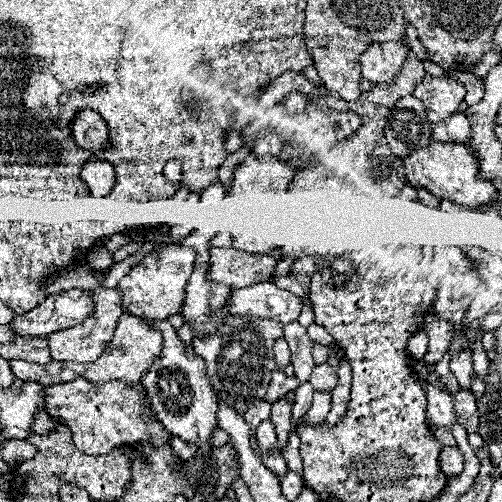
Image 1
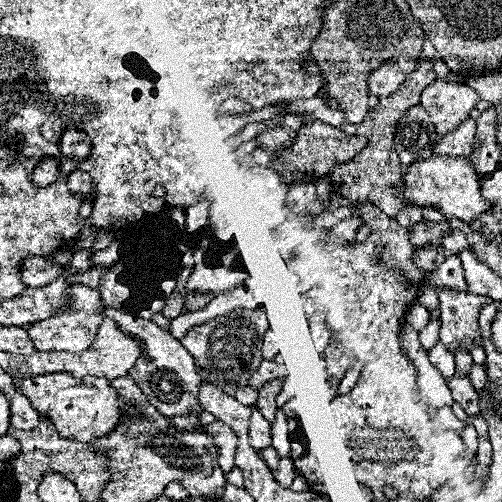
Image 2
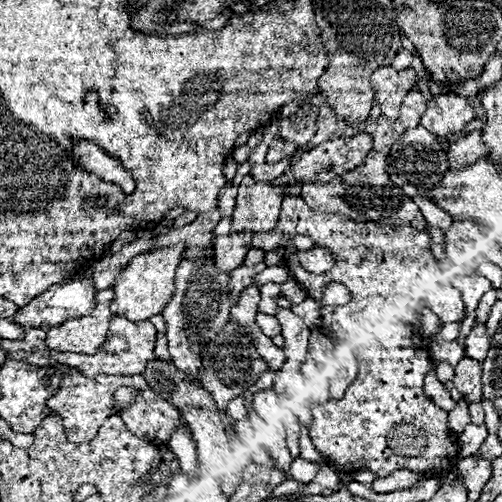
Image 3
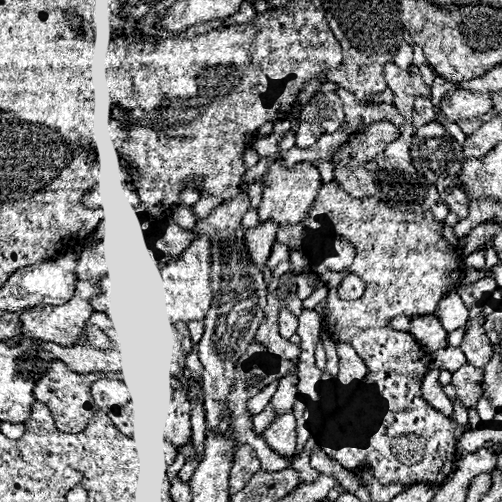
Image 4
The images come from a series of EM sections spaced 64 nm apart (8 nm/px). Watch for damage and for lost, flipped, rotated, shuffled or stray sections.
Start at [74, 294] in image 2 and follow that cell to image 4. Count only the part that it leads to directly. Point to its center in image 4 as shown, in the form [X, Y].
[60, 324]

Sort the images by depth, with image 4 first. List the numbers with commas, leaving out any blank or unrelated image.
4, 3, 1, 2

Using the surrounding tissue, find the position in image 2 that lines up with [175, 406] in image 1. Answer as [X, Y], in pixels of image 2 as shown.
[168, 397]

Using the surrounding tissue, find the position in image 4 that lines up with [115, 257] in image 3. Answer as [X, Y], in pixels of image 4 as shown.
[94, 246]

